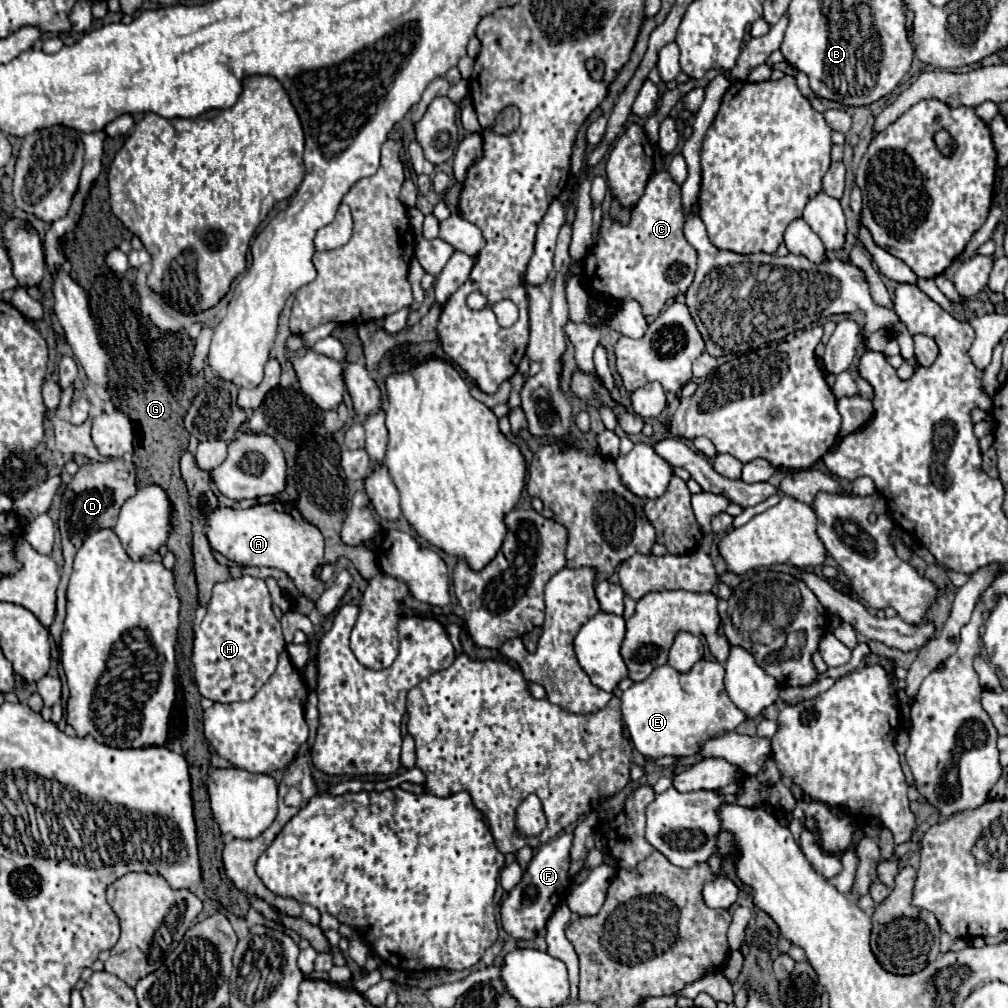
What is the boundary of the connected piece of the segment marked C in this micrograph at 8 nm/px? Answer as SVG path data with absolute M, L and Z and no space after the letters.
M661 170L653 174L651 180L647 182L645 194L639 198L639 202L631 210L629 224L619 224L609 214L603 214L603 220L599 224L599 238L583 260L583 272L581 272L583 284L587 286L587 290L591 290L601 298L607 298L607 296L613 298L615 304L637 300L641 304L643 316L657 316L669 298L675 298L677 294L687 292L697 270L697 252L685 240L683 226L685 226L685 210L681 200L681 188L671 180L667 170Z

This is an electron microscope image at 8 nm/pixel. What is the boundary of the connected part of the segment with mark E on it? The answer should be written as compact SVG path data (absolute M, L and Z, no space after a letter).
M699 660L689 672L677 672L669 664L663 664L663 666L655 668L645 680L635 682L631 688L627 688L621 696L621 714L623 714L623 724L633 740L633 746L643 756L651 756L651 758L693 756L693 754L697 754L699 746L705 740L723 736L725 732L733 732L741 722L747 720L747 716L729 700L729 696L725 692L723 676L725 676L725 670L719 662Z

